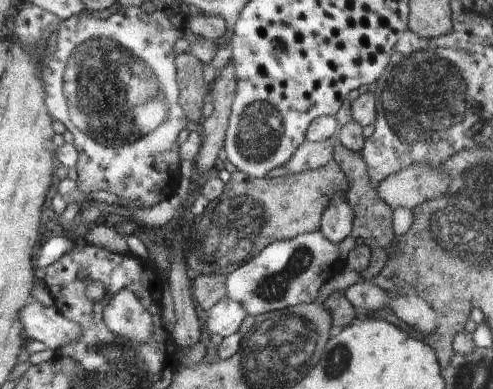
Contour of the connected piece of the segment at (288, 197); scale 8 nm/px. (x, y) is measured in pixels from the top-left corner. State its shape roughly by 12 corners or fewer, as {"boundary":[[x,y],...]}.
{"boundary":[[335,163],[238,170],[182,219],[191,275],[228,275],[270,243],[319,231],[349,187]]}

